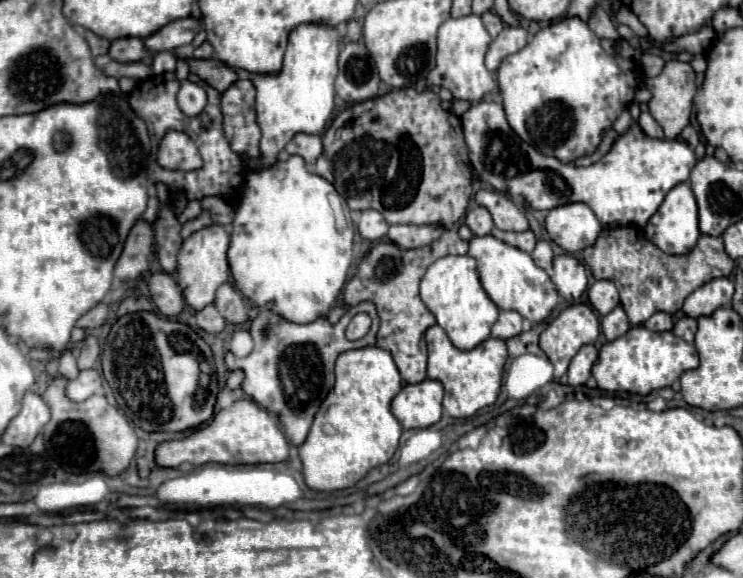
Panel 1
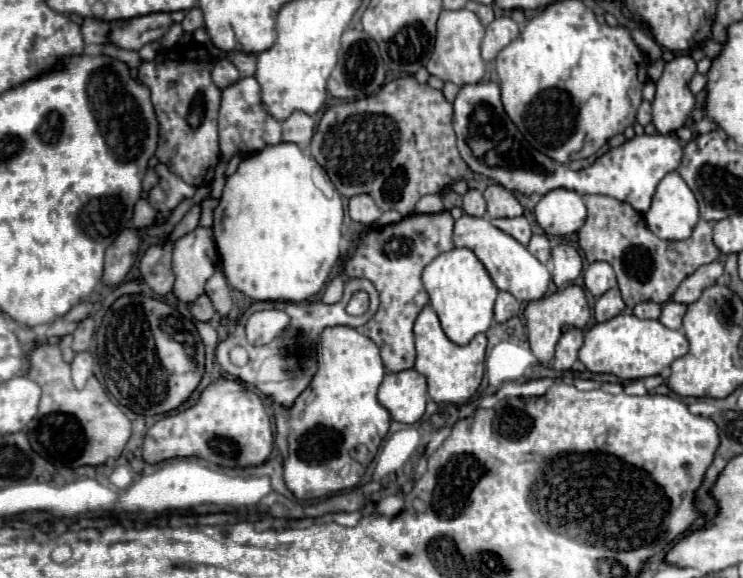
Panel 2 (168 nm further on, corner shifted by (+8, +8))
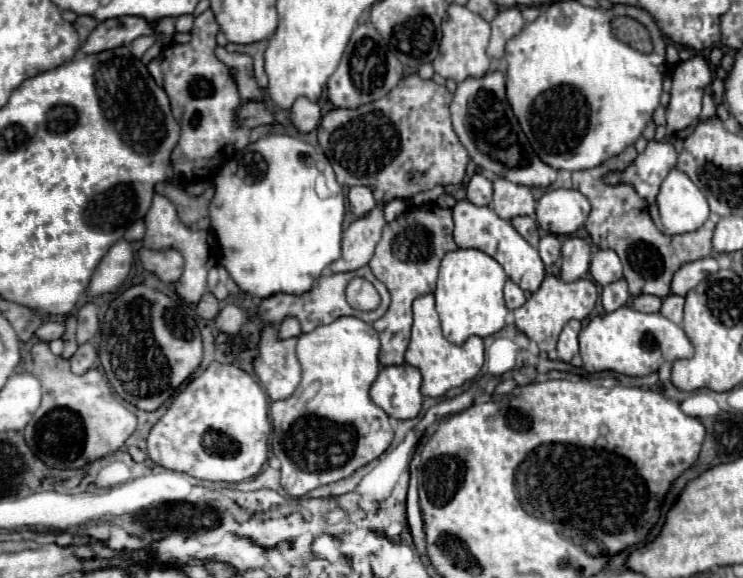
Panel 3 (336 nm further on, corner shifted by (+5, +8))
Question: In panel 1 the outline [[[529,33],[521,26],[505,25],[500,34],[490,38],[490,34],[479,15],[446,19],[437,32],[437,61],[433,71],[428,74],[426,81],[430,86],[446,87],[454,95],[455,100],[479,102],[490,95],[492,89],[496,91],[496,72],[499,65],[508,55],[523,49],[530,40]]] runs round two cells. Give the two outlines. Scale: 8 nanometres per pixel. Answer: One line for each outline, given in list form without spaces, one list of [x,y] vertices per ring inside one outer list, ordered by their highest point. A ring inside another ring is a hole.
[[[479,15],[446,19],[437,32],[437,61],[433,71],[428,74],[426,81],[430,86],[446,87],[454,95],[455,100],[479,102],[490,95],[492,89],[496,91],[497,76],[490,72],[485,65],[486,52],[493,38]]]
[[[505,25],[500,34],[493,38],[486,52],[485,65],[488,70],[496,73],[502,60],[523,49],[530,37],[529,33],[521,26]]]

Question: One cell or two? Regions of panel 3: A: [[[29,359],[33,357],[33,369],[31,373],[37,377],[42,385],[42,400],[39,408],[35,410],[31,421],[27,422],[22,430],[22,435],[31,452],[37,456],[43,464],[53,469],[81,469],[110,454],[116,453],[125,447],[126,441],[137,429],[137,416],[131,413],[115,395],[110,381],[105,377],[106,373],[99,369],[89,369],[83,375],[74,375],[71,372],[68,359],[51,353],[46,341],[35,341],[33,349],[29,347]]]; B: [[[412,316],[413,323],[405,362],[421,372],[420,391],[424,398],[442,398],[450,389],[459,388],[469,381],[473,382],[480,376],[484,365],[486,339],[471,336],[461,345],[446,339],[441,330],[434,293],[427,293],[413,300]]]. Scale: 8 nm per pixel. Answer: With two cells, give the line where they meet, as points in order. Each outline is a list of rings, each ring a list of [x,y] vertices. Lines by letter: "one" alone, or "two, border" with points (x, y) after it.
A: one
B: one

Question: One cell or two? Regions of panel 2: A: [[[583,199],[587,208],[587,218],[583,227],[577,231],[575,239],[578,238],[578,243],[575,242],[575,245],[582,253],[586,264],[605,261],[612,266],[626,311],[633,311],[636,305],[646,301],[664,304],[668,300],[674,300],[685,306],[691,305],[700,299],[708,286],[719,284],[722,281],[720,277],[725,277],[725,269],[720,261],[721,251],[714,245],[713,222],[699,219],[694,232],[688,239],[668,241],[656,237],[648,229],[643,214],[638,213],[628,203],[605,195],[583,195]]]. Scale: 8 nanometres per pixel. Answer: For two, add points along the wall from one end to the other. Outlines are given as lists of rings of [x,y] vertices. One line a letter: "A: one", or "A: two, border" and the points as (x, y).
A: two, border (719, 260), (716, 259), (713, 262), (698, 266), (675, 289), (671, 299)

